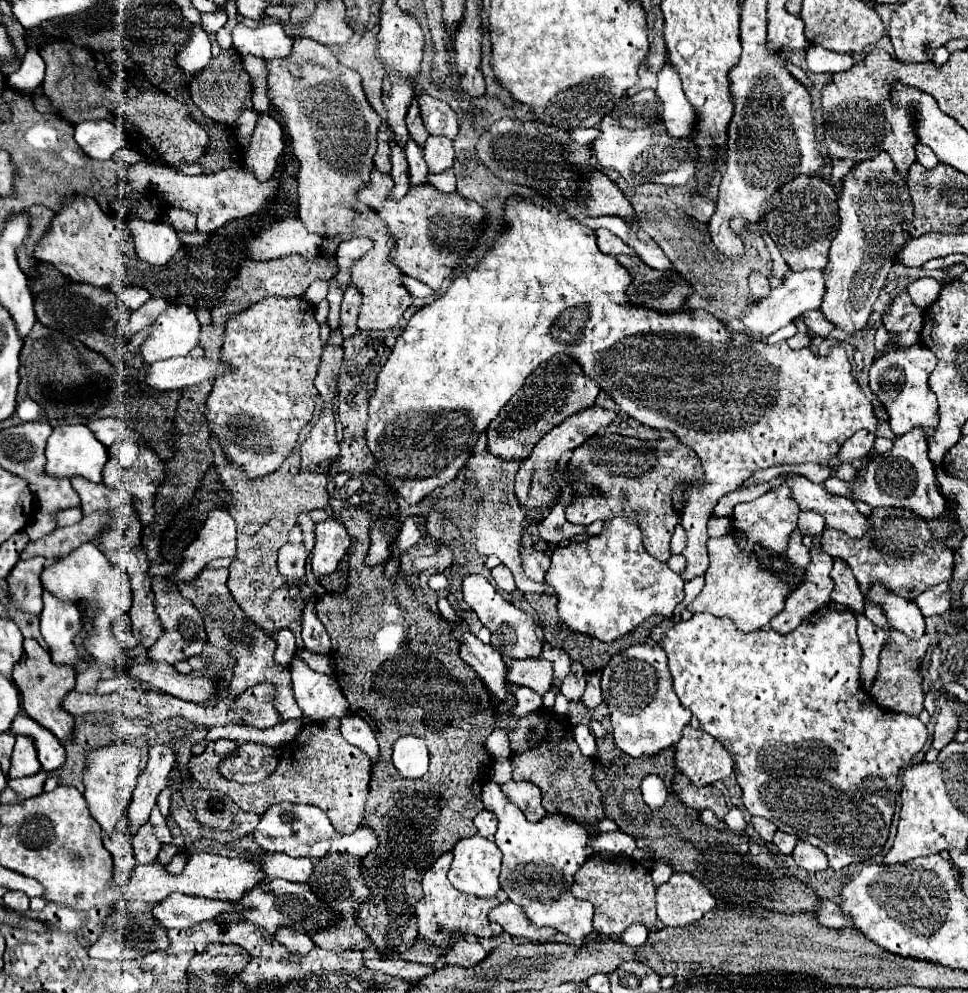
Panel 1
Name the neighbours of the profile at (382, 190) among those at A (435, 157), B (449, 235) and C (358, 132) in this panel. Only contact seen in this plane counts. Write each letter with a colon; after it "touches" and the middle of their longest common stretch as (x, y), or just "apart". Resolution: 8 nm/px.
A: apart
B: touches (391, 192)
C: touches (365, 188)

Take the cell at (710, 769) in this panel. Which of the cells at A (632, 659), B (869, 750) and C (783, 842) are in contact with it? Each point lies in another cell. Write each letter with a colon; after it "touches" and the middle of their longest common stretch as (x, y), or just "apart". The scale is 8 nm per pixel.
A: touches (681, 734)
B: touches (723, 746)
C: apart

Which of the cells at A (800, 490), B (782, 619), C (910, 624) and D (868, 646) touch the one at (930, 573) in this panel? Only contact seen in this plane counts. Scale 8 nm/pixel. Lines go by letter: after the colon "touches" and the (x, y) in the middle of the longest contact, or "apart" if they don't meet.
A: touches (850, 535)
B: touches (827, 552)
C: touches (886, 592)
D: touches (873, 621)

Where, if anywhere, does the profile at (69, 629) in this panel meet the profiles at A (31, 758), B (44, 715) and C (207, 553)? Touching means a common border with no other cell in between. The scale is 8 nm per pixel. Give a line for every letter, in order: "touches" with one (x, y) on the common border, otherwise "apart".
A: apart
B: touches (60, 663)
C: apart

